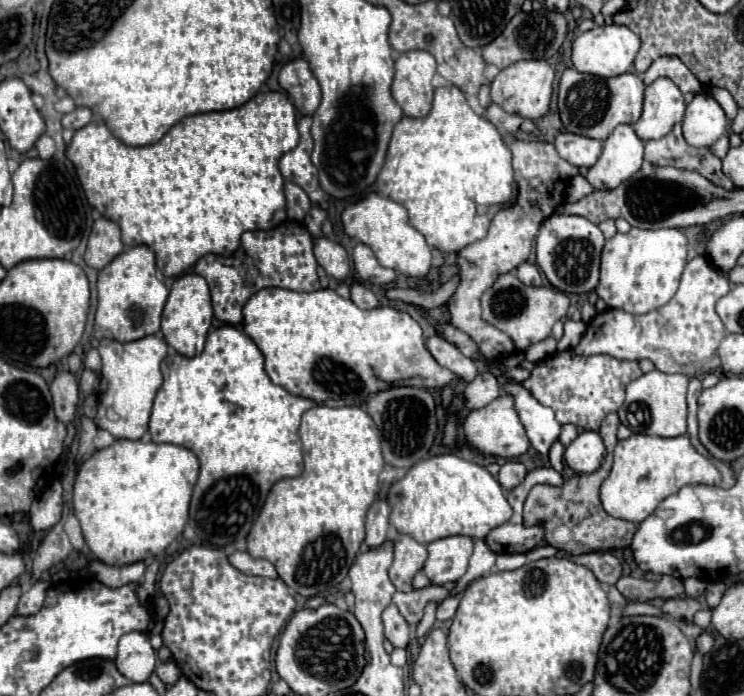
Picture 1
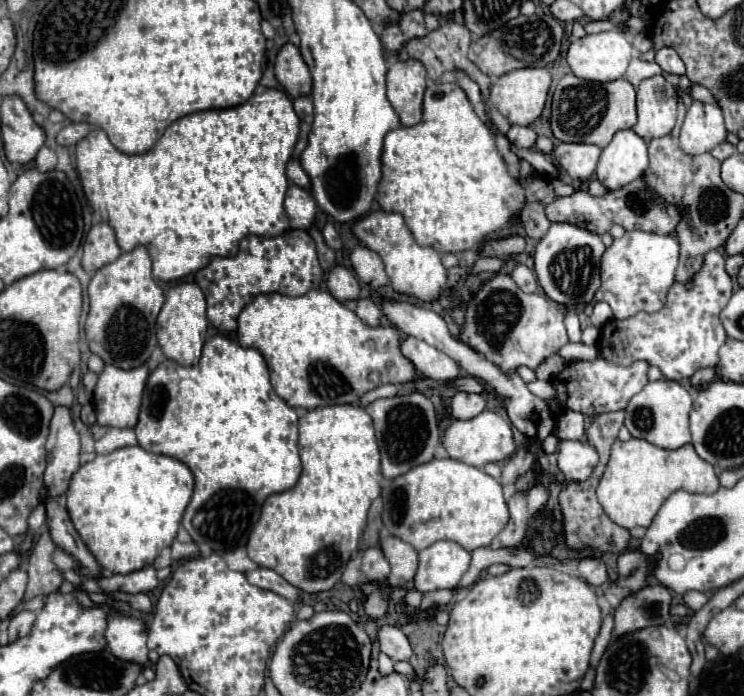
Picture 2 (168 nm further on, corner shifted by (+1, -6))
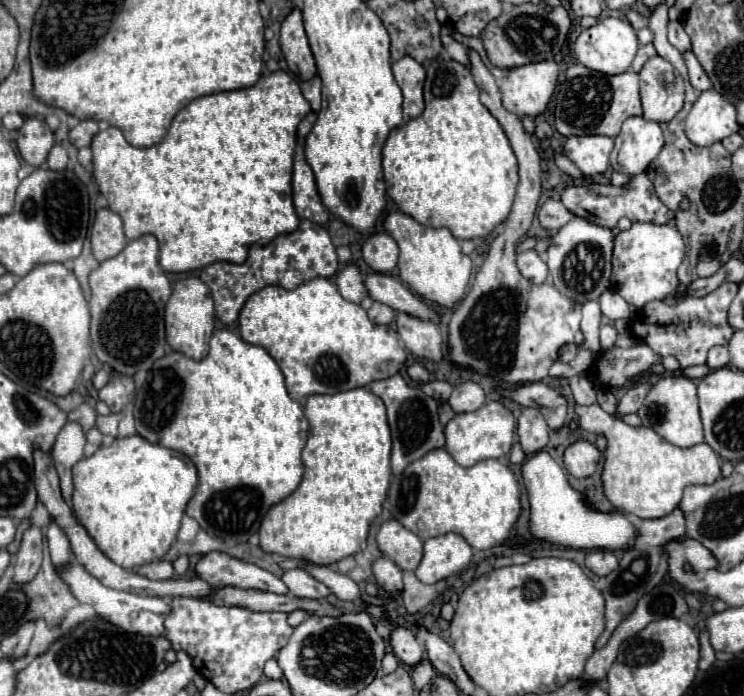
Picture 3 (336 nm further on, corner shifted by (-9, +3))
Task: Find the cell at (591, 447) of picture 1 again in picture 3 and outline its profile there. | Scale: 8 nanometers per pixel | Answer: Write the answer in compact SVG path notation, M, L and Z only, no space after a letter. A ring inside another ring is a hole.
M579 439L579 441L571 443L563 453L563 461L565 461L567 471L579 479L593 475L599 459L601 459L599 449L593 443L589 443L587 439Z

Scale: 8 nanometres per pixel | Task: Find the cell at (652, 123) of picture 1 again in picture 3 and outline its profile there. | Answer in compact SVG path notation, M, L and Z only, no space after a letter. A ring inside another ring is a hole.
M653 57L641 69L643 119L669 123L683 107L683 79L665 59Z

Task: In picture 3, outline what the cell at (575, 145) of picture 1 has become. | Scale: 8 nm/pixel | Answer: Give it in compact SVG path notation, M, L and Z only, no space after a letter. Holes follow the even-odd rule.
M601 135L569 137L567 143L563 145L563 153L579 167L579 171L585 177L593 177L597 173L607 171L611 149L613 149L613 139Z

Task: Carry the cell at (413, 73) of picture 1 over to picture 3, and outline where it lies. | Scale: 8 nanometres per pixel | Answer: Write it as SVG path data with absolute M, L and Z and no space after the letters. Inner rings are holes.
M403 57L393 63L393 75L403 91L403 113L407 117L419 117L423 113L423 81L425 67L417 63L413 57Z

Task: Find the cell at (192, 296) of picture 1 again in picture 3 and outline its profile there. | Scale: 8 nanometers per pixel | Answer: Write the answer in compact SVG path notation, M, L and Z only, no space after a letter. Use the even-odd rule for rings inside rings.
M185 277L175 283L173 293L165 305L167 343L191 359L203 359L209 351L209 339L215 329L215 309L211 289L199 277Z

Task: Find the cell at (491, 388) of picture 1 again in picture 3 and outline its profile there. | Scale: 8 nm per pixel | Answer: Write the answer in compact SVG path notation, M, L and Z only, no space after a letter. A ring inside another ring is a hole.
M465 381L457 385L449 397L449 405L455 413L477 411L485 403L485 391L475 381Z

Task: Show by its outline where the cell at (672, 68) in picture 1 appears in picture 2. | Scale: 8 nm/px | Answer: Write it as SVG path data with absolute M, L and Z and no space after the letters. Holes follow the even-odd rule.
M659 48L657 52L655 52L655 62L665 70L665 72L669 72L669 74L677 74L677 76L681 76L681 74L685 74L685 64L683 64L683 60L679 58L679 54L673 50L673 48Z

